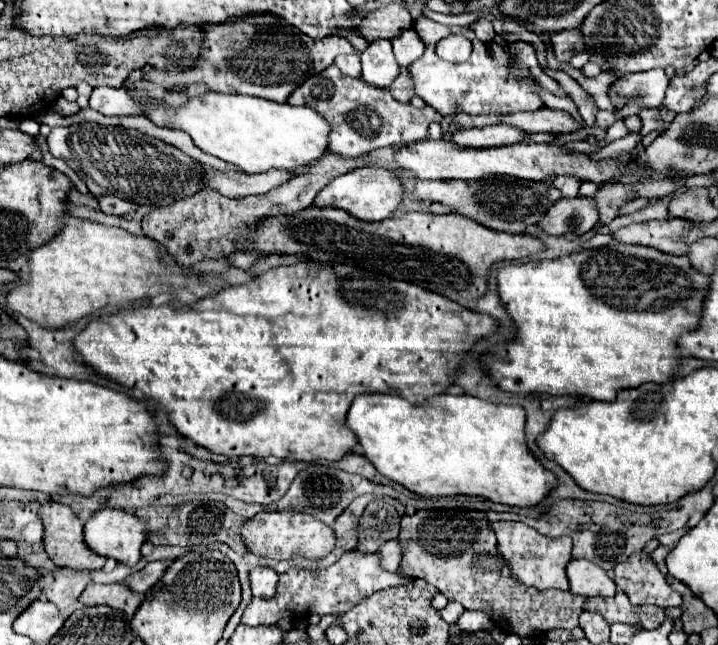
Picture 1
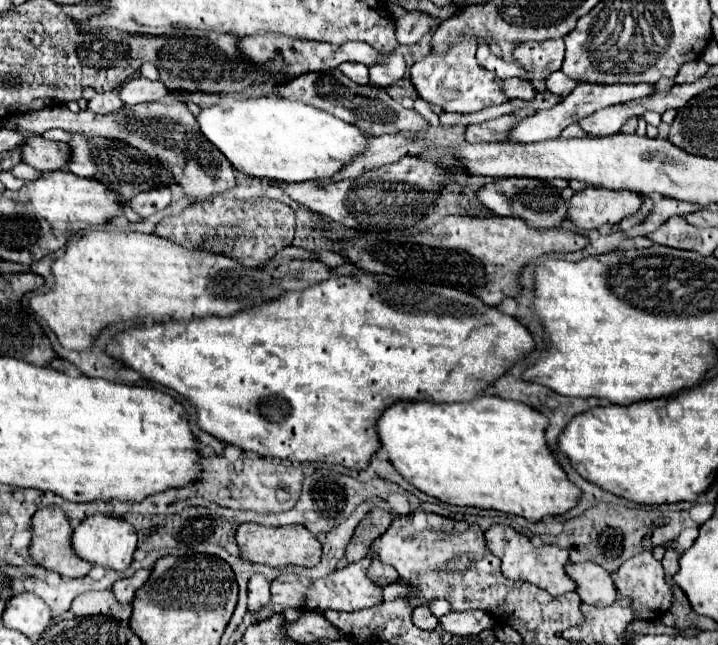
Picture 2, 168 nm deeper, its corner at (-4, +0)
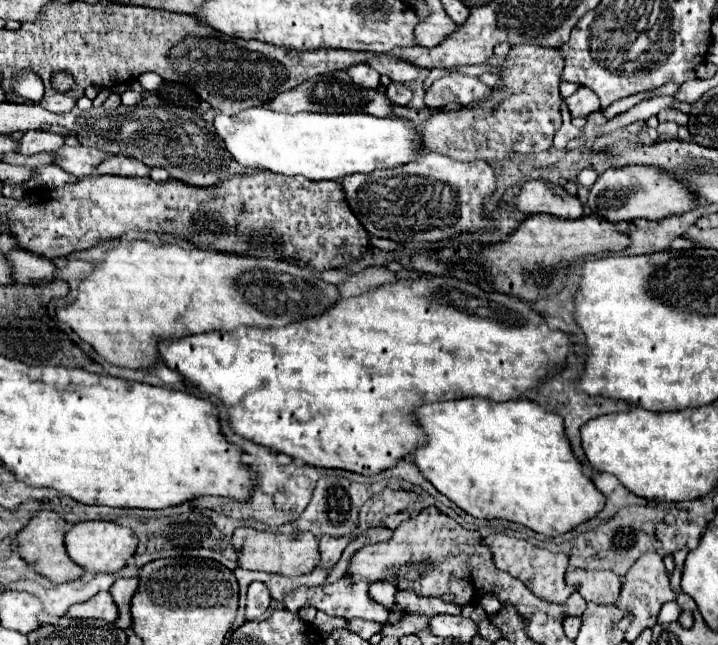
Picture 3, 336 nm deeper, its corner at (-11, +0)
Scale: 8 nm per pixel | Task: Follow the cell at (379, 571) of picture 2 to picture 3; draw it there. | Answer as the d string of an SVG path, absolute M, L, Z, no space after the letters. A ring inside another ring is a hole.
M378 580L378 582L372 582L370 584L370 596L372 600L384 604L386 608L390 608L394 604L394 596L396 596L396 586L392 582L384 582L384 580Z

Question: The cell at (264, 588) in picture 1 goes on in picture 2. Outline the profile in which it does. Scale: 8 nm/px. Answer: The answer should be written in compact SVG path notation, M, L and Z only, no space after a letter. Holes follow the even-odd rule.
M255 574L255 576L249 580L249 600L247 600L247 610L249 610L249 612L259 612L269 600L271 600L269 582L267 582L261 574Z

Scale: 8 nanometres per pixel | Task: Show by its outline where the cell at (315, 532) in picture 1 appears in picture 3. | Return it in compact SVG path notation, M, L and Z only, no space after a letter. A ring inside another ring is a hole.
M240 528L234 532L234 546L238 548L238 566L246 570L264 570L264 572L278 572L284 576L298 576L312 572L320 562L318 540L310 532L282 534L282 532L268 532L268 530L258 532L254 528Z

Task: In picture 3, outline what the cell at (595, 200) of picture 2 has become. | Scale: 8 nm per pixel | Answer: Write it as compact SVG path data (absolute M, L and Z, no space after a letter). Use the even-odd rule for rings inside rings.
M650 166L608 168L598 176L594 186L590 188L590 196L586 204L596 216L602 216L604 220L614 224L632 222L636 218L660 220L672 214L688 212L690 208L698 206L692 192L684 188L684 184L672 180L672 176L668 176L666 172L660 172L658 168L650 168Z

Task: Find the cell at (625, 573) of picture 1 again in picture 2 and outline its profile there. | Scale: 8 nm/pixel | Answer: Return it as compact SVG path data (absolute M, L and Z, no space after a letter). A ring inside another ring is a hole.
M641 552L627 560L625 564L621 564L621 568L615 574L615 586L623 598L631 600L631 606L637 616L635 620L657 620L671 606L671 586L667 586L663 578L661 562L655 560L651 552Z

